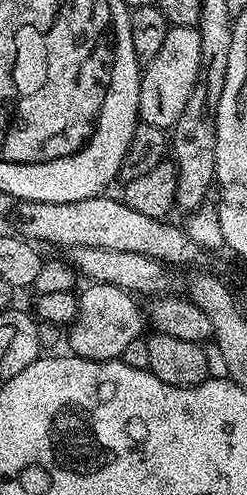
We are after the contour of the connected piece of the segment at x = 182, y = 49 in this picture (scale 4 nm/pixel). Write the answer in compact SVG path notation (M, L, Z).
M175 25L167 28L164 44L156 51L156 59L145 62L140 83L138 116L143 122L165 131L173 130L176 119L188 104L188 95L196 87L200 75L200 35L192 25Z

